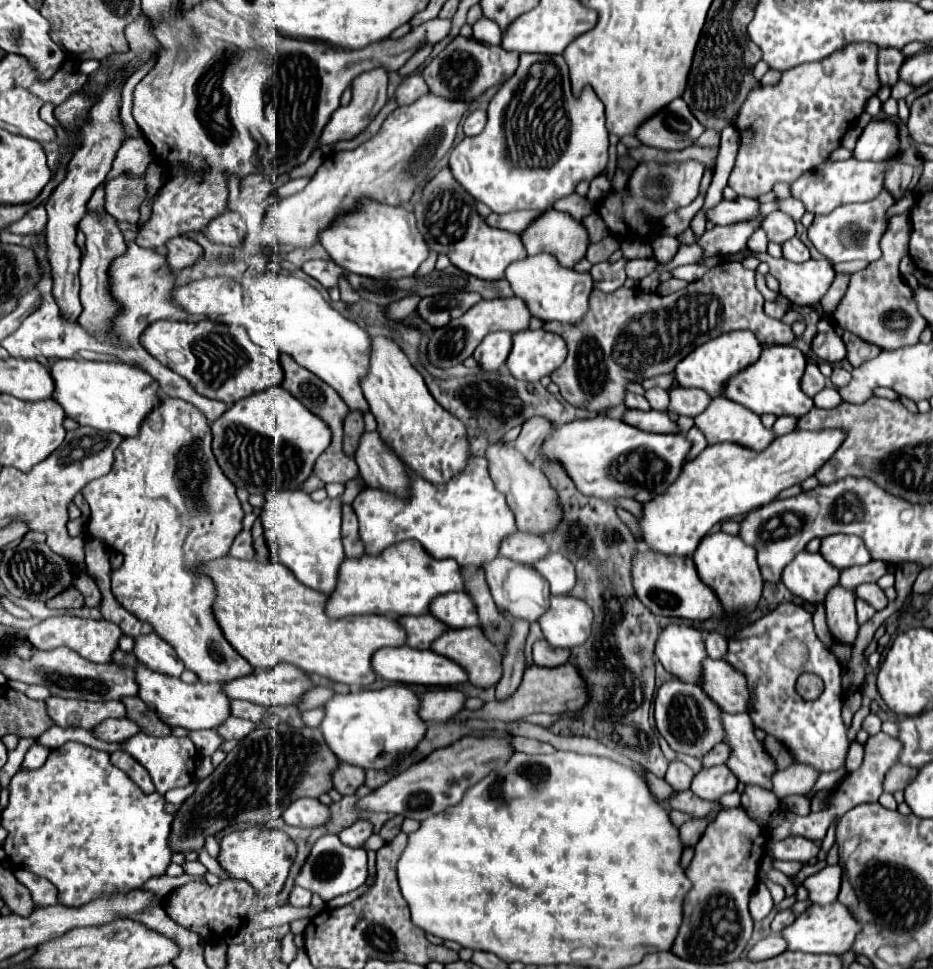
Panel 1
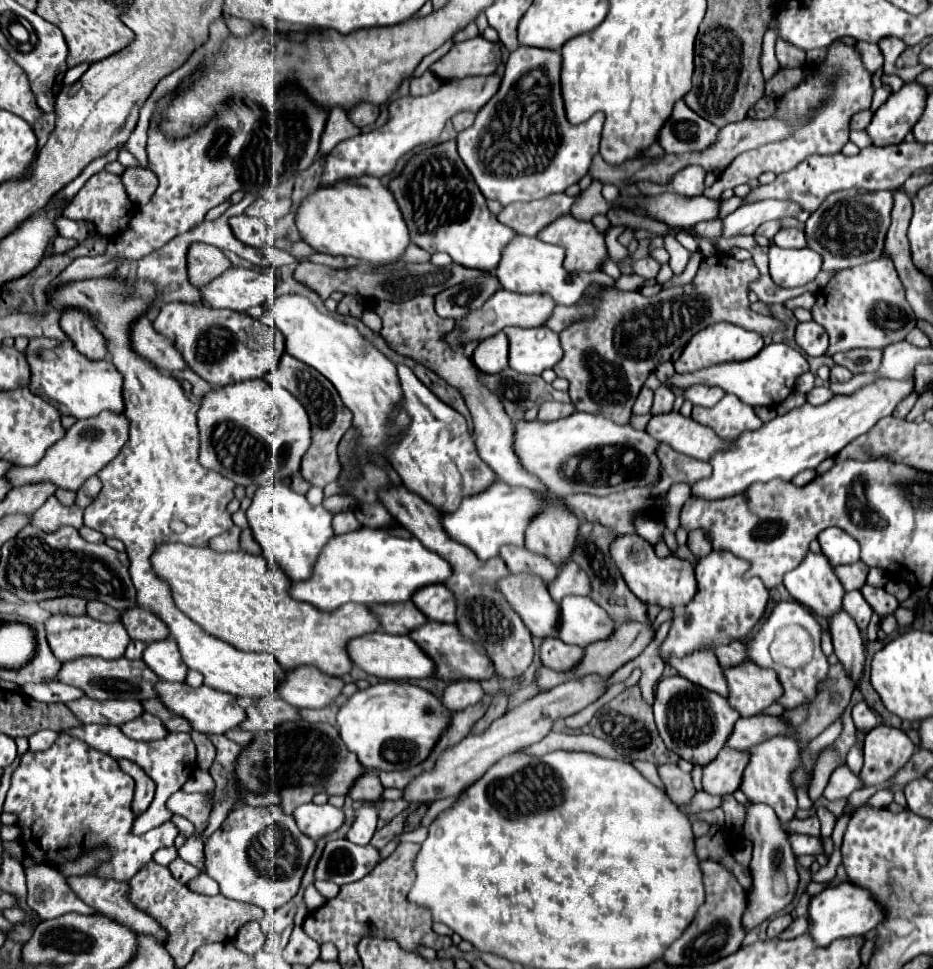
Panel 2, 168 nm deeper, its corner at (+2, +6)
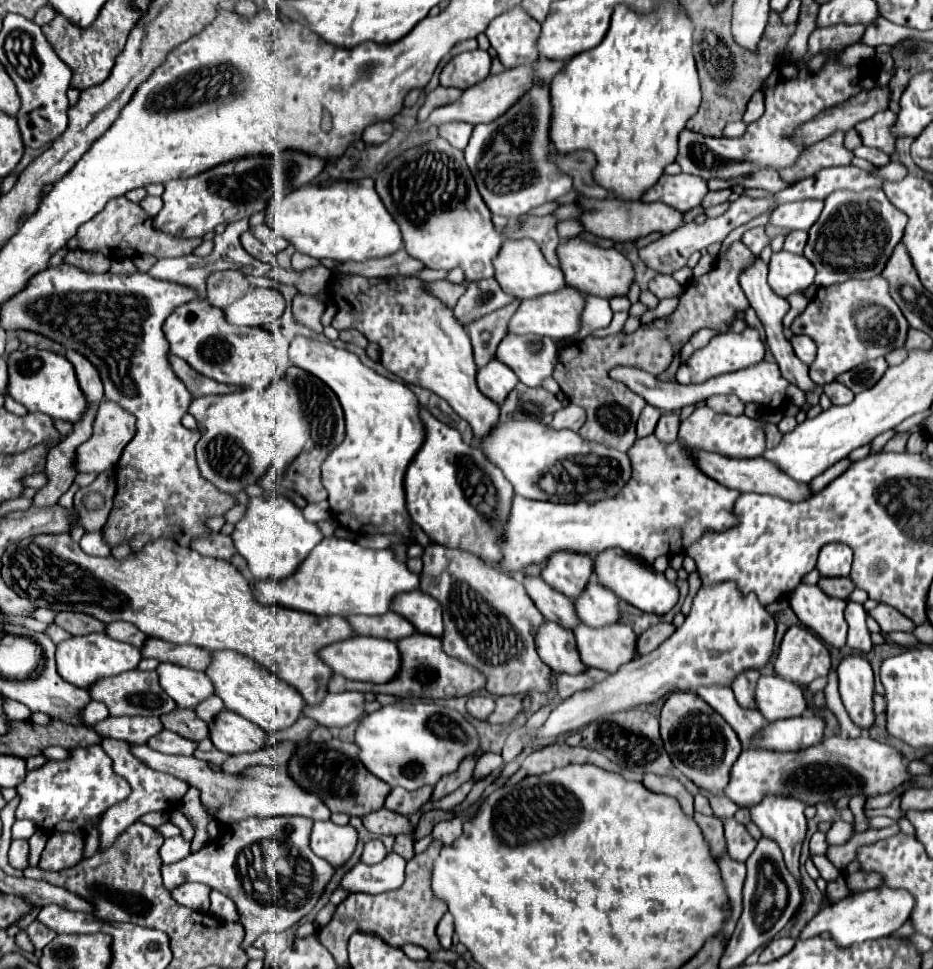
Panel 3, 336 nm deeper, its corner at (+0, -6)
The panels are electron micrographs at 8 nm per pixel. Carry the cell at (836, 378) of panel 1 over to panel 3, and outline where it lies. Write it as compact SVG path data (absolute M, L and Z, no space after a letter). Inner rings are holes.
M832 381L824 387L824 393L828 395L828 399L832 401L832 405L846 405L854 399L854 393L850 393L850 389L846 389L846 385Z

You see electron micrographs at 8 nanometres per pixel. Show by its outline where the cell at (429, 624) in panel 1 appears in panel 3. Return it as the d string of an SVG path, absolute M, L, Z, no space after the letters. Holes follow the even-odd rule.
M392 611L381 616L350 615L346 621L358 635L372 635L390 641L400 641L402 637L410 637L416 631L412 623Z

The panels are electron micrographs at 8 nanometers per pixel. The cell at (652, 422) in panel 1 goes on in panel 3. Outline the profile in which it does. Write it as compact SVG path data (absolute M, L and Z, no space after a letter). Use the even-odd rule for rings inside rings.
M694 451L696 461L700 465L702 471L708 473L708 477L716 479L718 483L722 483L728 489L736 489L740 493L768 493L768 495L778 495L786 501L806 501L812 497L810 485L802 485L800 481L794 481L792 477L786 477L786 473L782 473L772 461L766 461L762 457L756 459L728 459L722 457L718 453L706 453L706 451Z

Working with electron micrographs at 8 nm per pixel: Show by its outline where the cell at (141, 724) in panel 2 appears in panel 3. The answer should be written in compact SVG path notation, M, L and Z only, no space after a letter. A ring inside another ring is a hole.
M162 731L158 733L154 739L148 741L148 745L160 753L170 753L170 755L192 755L196 751L196 745L194 741L190 739L184 739L180 737L178 733L174 731Z

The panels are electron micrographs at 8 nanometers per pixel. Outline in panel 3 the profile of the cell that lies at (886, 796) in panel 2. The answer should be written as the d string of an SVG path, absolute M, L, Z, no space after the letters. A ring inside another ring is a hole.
M766 797L760 805L752 807L752 821L758 825L764 837L778 843L784 853L788 871L796 877L802 889L800 877L800 851L806 837L806 817L802 801L786 797Z

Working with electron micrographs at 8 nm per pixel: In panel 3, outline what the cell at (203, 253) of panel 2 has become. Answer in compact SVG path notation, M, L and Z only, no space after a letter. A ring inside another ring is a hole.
M222 271L208 277L208 301L214 307L226 309L250 289L248 279L242 273Z

